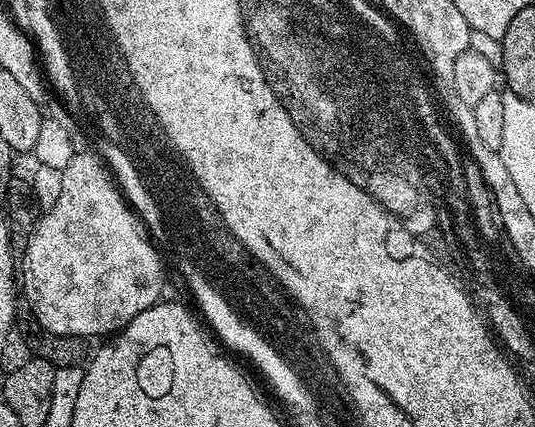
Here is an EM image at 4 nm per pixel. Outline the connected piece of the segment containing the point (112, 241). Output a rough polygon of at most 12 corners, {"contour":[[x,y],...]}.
{"contour":[[73,157],[27,236],[22,295],[54,334],[161,302],[161,252],[108,167]]}

